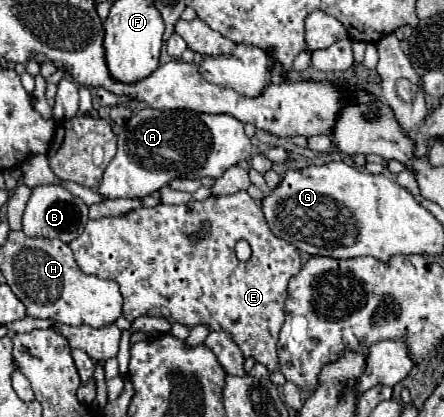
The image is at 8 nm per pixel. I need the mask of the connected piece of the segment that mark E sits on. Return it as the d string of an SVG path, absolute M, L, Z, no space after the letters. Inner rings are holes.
M245 190L229 196L209 196L203 202L191 200L189 204L179 206L141 206L117 218L89 220L83 234L69 242L69 248L85 274L109 278L119 284L123 296L123 316L129 322L139 316L163 316L171 324L179 322L187 328L205 324L209 330L231 334L245 358L255 358L255 362L263 364L271 374L279 370L277 338L285 320L287 284L299 274L301 262L297 248L269 230L259 204ZM191 234L199 236L195 244L189 240ZM237 240L247 240L251 244L253 254L249 262L237 260Z

